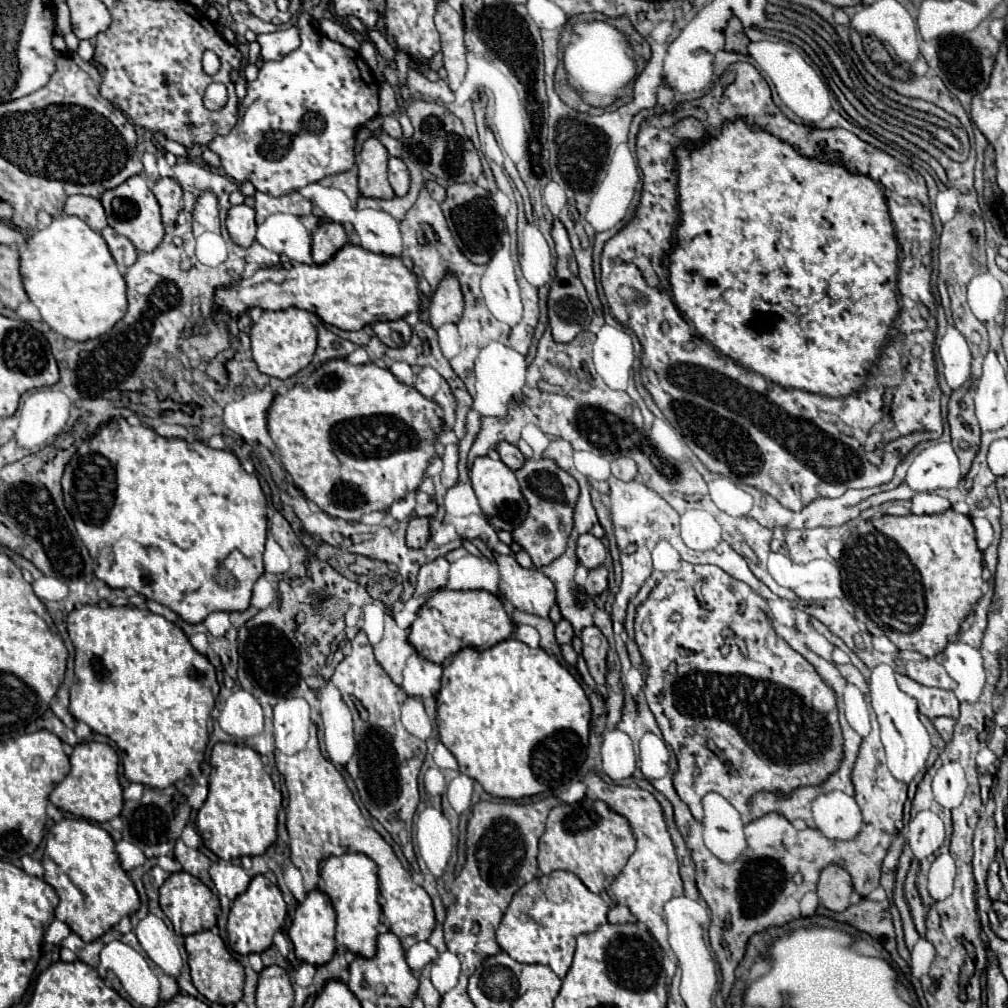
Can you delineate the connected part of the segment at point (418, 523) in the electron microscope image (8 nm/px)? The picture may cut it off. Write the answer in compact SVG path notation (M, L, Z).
M413 516L407 528L407 546L425 548L427 540L429 540L429 518Z

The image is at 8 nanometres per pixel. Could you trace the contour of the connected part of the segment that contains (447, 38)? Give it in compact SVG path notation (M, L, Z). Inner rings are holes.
M441 2L435 14L435 26L441 34L441 52L447 70L447 84L453 92L461 86L467 72L467 46L465 32L461 26L461 16L447 4Z

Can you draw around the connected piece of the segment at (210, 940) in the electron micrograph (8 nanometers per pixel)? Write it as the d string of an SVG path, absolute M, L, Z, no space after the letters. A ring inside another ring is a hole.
M211 930L197 932L185 938L185 950L189 956L189 968L191 968L191 978L195 988L215 1004L237 1004L243 998L243 984L245 984L245 974L243 966L239 960L235 960L229 950L225 948L225 942L221 940L219 934L213 934Z

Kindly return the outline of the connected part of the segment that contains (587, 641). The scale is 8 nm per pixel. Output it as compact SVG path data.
M587 626L579 638L583 642L583 658L589 666L593 680L599 686L605 684L605 672L607 672L605 666L607 666L607 650L609 650L607 638L597 626Z

